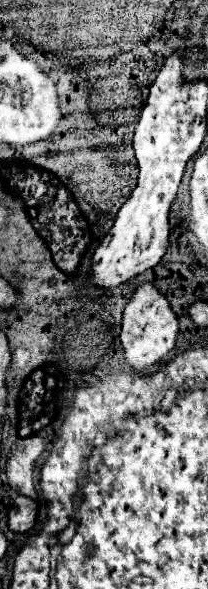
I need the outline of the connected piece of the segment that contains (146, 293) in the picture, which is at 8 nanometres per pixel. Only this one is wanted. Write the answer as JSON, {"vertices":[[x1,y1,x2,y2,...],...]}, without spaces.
{"vertices":[[142,285,124,309,120,341,122,341,122,347,124,347,126,363,136,373,144,373,150,367,160,365,168,357,168,353,174,349,176,337,178,337,178,317,170,309,166,297,156,287]]}

